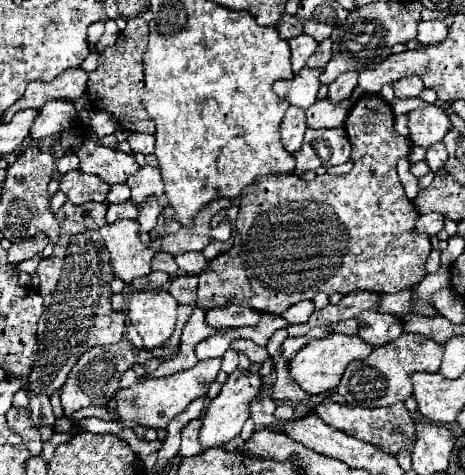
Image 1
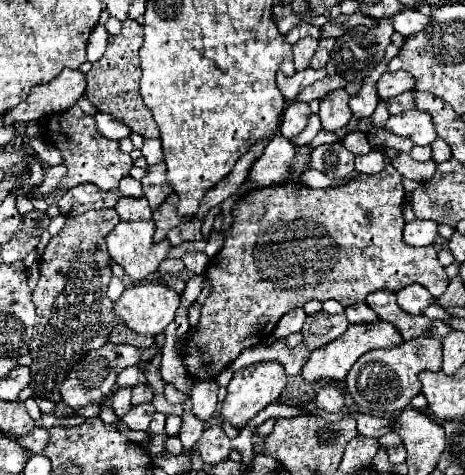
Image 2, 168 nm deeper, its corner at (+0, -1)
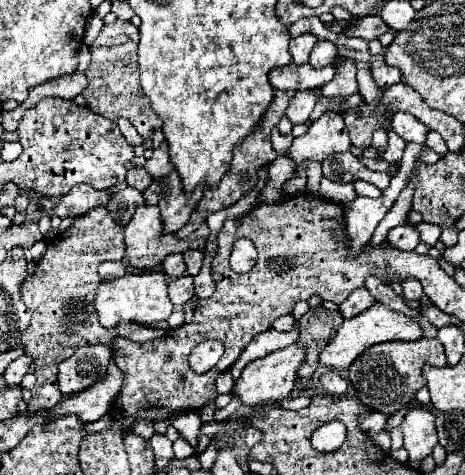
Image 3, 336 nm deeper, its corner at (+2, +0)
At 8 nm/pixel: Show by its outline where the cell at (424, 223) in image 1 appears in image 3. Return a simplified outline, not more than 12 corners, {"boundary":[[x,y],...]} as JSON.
{"boundary":[[411,225],[389,231],[387,243],[399,251],[413,251],[419,231]]}

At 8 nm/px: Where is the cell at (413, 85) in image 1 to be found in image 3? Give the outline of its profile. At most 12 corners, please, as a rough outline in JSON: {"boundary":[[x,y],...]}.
{"boundary":[[371,55],[369,71],[381,89],[401,81],[401,71],[389,67],[383,55]]}

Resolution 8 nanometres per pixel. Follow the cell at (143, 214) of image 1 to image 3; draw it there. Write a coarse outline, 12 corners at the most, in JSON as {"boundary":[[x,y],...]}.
{"boundary":[[167,141],[153,149],[145,169],[155,179],[169,175]]}

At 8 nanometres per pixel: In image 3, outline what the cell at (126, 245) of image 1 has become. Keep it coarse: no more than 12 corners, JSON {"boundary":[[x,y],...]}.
{"boundary":[[137,207],[125,227],[125,257],[135,269],[155,269],[183,253],[163,231],[157,207]]}

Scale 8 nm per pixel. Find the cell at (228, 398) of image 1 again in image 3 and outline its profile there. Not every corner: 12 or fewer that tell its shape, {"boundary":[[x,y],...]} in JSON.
{"boundary":[[305,345],[251,361],[235,381],[249,405],[279,403],[293,391]]}

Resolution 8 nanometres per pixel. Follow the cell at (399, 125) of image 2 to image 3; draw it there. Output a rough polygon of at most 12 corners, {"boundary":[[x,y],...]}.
{"boundary":[[395,113],[393,131],[403,141],[425,145],[427,127],[413,115]]}

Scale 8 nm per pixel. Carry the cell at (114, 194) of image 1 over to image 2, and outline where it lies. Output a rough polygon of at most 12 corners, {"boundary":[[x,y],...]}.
{"boundary":[[127,176],[119,182],[121,196],[141,198],[141,182]]}

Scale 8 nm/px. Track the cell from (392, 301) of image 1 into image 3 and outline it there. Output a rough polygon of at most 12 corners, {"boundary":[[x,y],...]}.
{"boundary":[[407,277],[403,281],[405,299],[419,301],[423,287],[417,279]]}

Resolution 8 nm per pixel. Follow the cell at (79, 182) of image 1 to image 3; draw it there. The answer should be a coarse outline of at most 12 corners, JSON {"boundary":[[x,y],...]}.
{"boundary":[[81,183],[55,207],[61,219],[107,205],[107,191]]}

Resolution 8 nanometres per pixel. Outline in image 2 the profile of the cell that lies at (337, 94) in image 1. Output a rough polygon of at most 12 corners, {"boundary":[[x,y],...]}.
{"boundary":[[345,88],[329,92],[321,100],[319,118],[323,130],[339,140],[347,134],[351,118]]}

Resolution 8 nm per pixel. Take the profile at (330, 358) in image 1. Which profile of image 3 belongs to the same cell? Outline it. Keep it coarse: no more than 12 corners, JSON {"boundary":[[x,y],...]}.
{"boundary":[[375,303],[343,321],[321,365],[343,371],[367,347],[417,341],[415,319]]}

